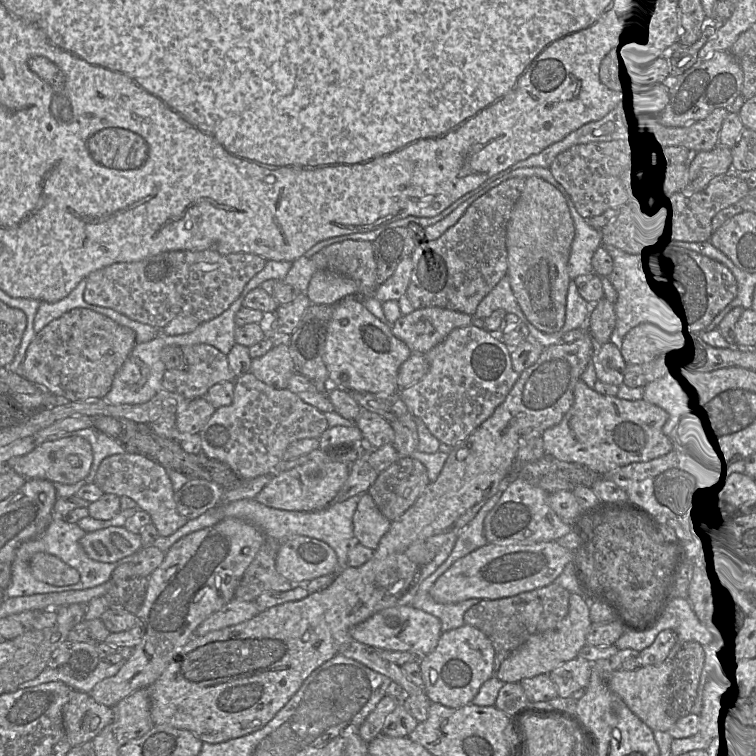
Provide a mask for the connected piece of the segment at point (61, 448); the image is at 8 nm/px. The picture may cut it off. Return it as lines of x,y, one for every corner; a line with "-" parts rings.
79,436
47,440
24,456
10,460
10,468
26,479
44,479
53,483
75,484
90,472
93,451
90,443

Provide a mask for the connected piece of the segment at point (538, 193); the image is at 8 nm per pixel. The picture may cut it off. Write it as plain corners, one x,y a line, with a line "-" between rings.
532,176
526,179
507,224
507,276
528,320
549,335
560,333
565,323
571,281
568,262
574,237
574,221
562,192
543,178

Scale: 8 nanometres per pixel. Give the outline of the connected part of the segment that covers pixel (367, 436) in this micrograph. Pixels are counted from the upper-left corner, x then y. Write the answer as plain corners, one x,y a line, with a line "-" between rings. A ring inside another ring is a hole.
362,409
354,421
360,429
364,443
371,449
392,444
394,430
390,423
375,412

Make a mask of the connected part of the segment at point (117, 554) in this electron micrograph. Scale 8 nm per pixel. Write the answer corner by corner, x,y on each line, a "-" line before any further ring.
108,527
86,533
80,541
89,558
113,563
142,549
139,534
123,527

